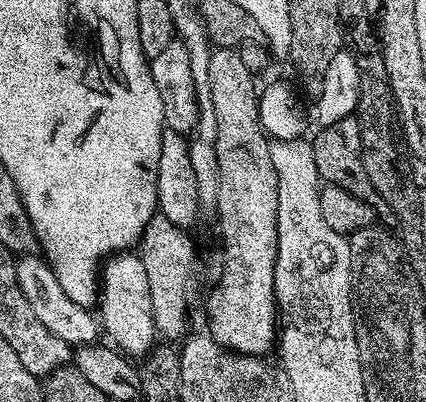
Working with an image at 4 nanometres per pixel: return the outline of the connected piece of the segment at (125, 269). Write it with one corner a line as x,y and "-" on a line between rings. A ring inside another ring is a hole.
124,250
112,255
102,265
98,308
98,323
112,341
107,340
119,352
131,358
142,358
151,351
156,343
157,333
153,322
153,302
149,302
149,277
145,274
141,258
134,251

